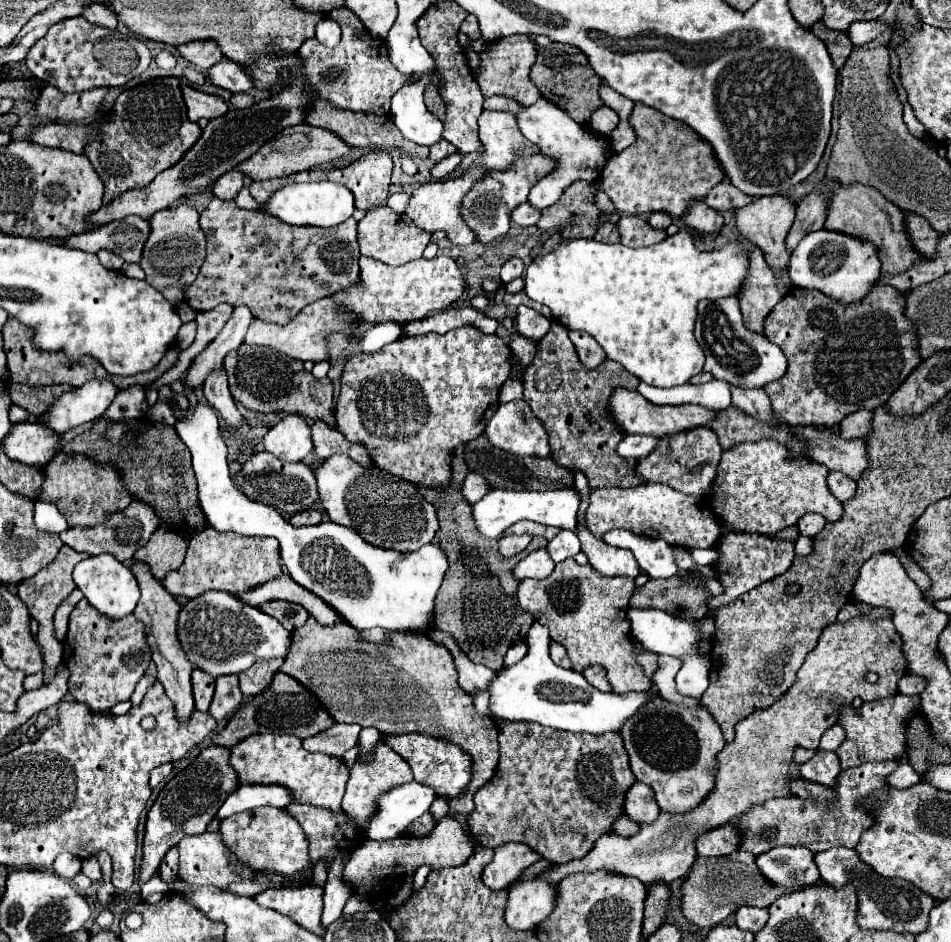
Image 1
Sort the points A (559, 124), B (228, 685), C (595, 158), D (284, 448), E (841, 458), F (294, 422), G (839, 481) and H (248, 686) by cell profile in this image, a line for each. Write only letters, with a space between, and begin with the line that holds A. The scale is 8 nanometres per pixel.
A C
B
D F
E
G
H

